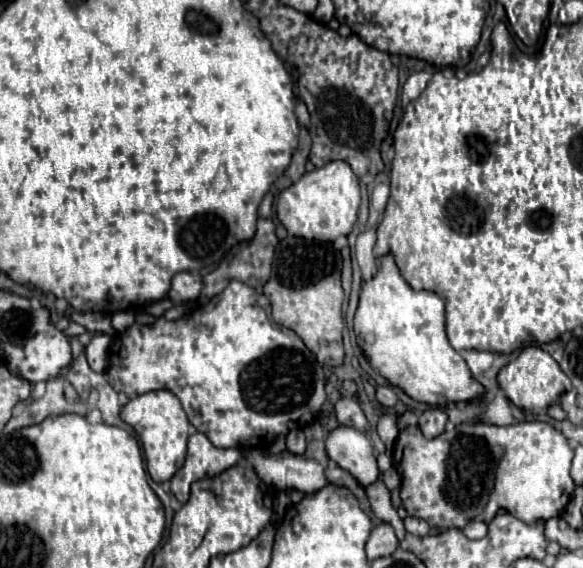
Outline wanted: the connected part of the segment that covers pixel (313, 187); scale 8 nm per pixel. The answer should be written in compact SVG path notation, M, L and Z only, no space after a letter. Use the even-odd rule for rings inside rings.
M337 160L325 164L323 168L315 168L303 174L299 182L283 190L277 200L277 218L291 236L333 242L335 238L347 236L353 230L353 224L357 222L359 204L361 204L359 178L353 174L349 164Z

